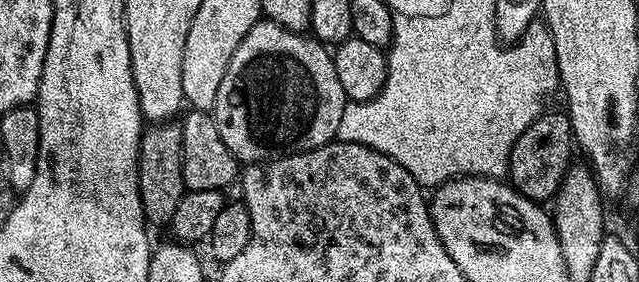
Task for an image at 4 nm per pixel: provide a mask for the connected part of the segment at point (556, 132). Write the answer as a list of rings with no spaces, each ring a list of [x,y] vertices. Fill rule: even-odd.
[[[546,111],[534,119],[531,127],[519,135],[519,139],[515,139],[515,147],[511,147],[509,152],[508,180],[521,196],[538,203],[548,202],[556,198],[561,179],[574,160],[573,153],[575,142],[568,112]]]

